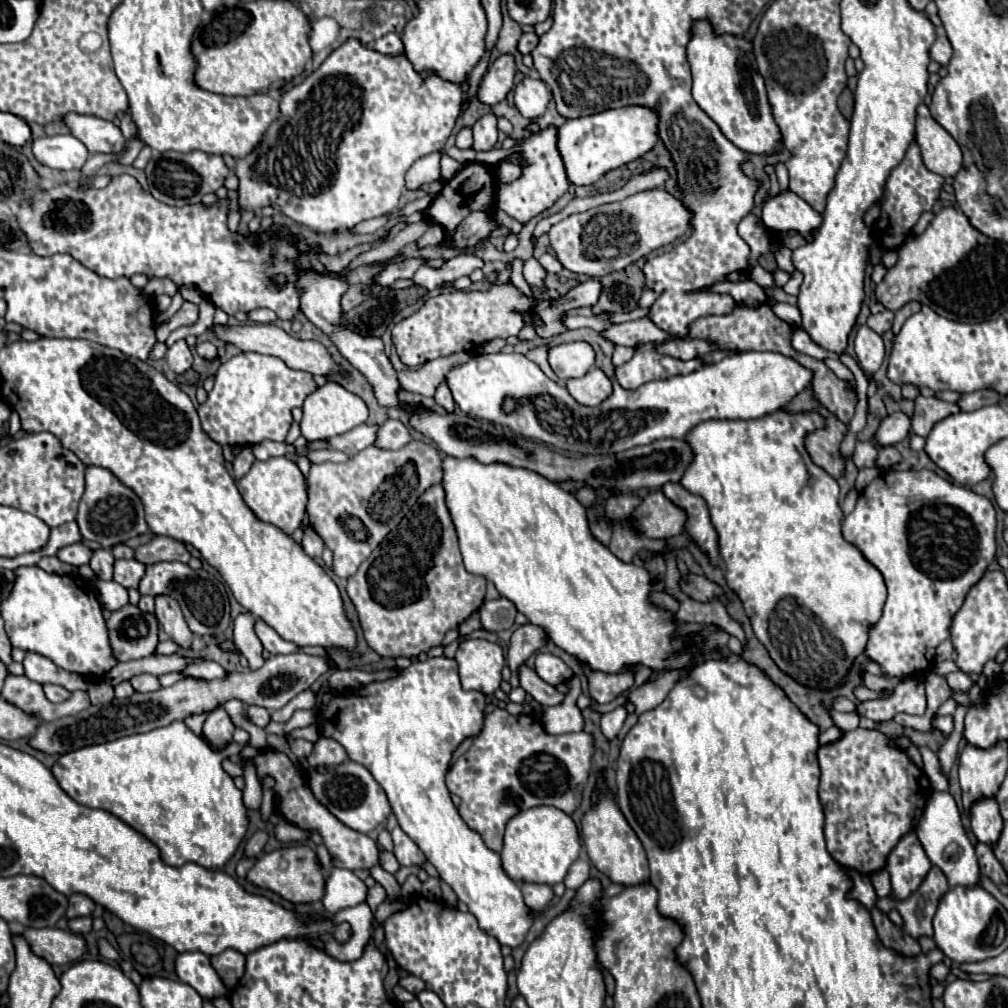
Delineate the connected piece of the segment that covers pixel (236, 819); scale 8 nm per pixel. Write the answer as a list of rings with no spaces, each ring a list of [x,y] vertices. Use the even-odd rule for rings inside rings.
[[[175,721],[175,725],[153,729],[151,733],[137,733],[135,737],[121,737],[63,753],[53,763],[51,773],[59,787],[77,803],[105,809],[145,835],[153,845],[157,845],[161,859],[167,865],[179,867],[193,861],[201,867],[217,869],[235,855],[247,831],[247,809],[243,805],[241,791],[221,767],[224,758],[229,754],[239,754],[243,748],[243,745],[232,741],[226,748],[213,751],[199,735],[187,729],[183,721]]]

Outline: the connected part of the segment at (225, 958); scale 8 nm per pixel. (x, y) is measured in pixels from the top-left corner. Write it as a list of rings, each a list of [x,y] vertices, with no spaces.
[[[227,949],[227,951],[219,953],[219,955],[213,955],[211,965],[215,967],[215,971],[223,979],[223,983],[229,989],[233,989],[237,985],[237,981],[245,973],[245,955],[235,951],[235,949]]]

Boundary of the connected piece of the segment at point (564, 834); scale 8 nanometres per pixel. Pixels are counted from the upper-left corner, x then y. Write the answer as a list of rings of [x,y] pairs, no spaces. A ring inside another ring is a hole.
[[[531,807],[517,813],[505,829],[501,861],[505,873],[517,883],[557,885],[565,879],[571,863],[579,857],[581,841],[575,821],[557,807]]]

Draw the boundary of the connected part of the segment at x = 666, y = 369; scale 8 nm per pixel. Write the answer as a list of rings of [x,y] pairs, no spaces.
[[[651,343],[651,345],[637,345],[635,357],[623,367],[617,367],[615,373],[623,389],[637,389],[639,385],[651,379],[667,379],[673,375],[685,375],[699,369],[701,365],[703,363],[699,357],[695,357],[693,361],[681,361],[669,355],[659,355]]]

